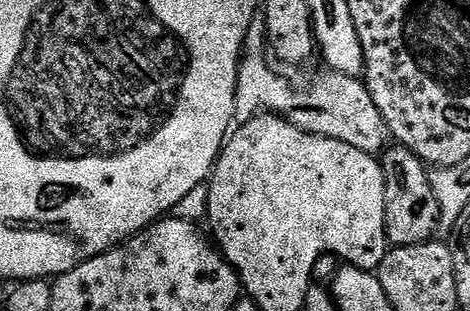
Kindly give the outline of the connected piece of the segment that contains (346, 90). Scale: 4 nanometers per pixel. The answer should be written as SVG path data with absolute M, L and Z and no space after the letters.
M255 19L249 24L241 63L237 66L233 119L238 126L243 126L252 117L262 116L263 111L268 111L284 117L303 131L323 135L327 139L339 139L339 143L359 147L359 151L364 153L380 155L385 152L391 141L389 128L387 123L383 123L379 107L375 107L375 99L371 99L364 80L324 71L325 73L315 74L310 85L292 85L269 66L268 60L270 61L267 56L265 22Z

